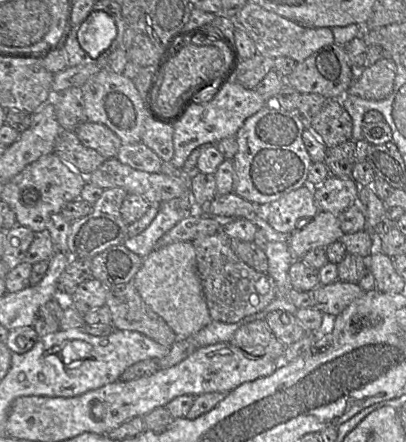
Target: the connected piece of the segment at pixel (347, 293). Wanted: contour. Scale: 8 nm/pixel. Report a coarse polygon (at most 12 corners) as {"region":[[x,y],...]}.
{"region":[[336,280],[311,293],[313,308],[332,319],[365,292]]}

